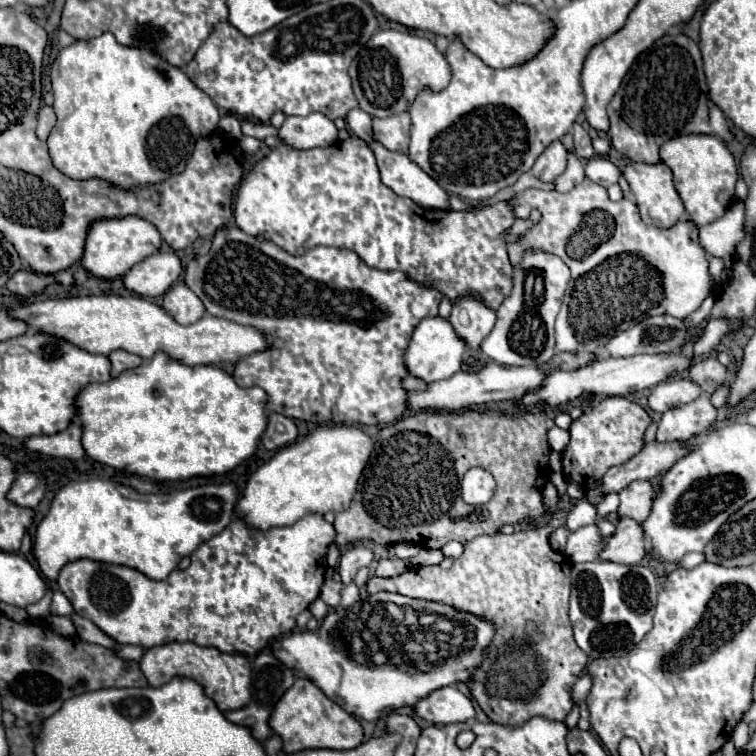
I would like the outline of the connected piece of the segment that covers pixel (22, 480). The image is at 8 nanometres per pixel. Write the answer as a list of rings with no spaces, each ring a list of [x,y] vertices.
[[[20,472],[16,482],[10,488],[8,500],[12,500],[18,506],[36,508],[46,492],[46,478],[36,472]]]

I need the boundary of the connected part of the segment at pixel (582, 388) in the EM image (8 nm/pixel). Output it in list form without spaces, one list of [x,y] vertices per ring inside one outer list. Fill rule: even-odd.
[[[672,352],[672,354],[638,354],[638,356],[628,356],[628,358],[608,358],[602,362],[596,362],[592,366],[584,366],[578,370],[554,370],[552,374],[546,376],[544,386],[536,392],[524,394],[518,402],[522,404],[536,404],[536,402],[548,402],[550,406],[560,406],[566,402],[572,402],[576,398],[582,398],[586,394],[596,394],[598,398],[606,396],[630,396],[634,392],[652,388],[660,382],[666,382],[668,378],[676,378],[684,372],[694,362],[694,354],[686,356],[682,352]]]

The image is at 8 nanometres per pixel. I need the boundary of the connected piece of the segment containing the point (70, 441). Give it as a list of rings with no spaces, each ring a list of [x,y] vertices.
[[[72,422],[64,432],[52,436],[32,436],[24,440],[24,444],[32,452],[42,452],[52,458],[70,458],[82,460],[86,456],[82,448],[82,426],[80,422]]]

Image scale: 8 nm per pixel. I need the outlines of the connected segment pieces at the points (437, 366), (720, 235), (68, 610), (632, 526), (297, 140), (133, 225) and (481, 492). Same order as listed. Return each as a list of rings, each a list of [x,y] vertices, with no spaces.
[[[430,316],[430,318],[424,318],[418,324],[418,328],[414,330],[410,346],[406,350],[406,366],[412,376],[422,378],[426,382],[446,380],[462,368],[464,352],[466,352],[466,342],[462,342],[462,338],[458,338],[450,320],[442,318],[442,316]]]
[[[734,200],[726,214],[708,226],[700,228],[700,242],[712,256],[726,260],[726,268],[732,266],[734,248],[744,238],[744,202]]]
[[[58,590],[58,592],[54,592],[50,610],[52,610],[52,614],[56,614],[56,616],[70,616],[70,614],[74,612],[74,608],[72,608],[70,600],[68,600],[60,590]]]
[[[622,518],[616,526],[616,534],[608,538],[602,560],[612,560],[618,564],[638,564],[646,554],[644,548],[644,530],[640,522],[632,518]]]
[[[312,112],[308,116],[286,116],[284,126],[278,130],[284,144],[294,148],[318,148],[338,142],[338,130],[330,118]]]
[[[138,216],[100,218],[100,220],[94,220],[88,228],[84,254],[82,254],[82,266],[92,276],[118,278],[118,276],[124,276],[134,264],[158,252],[160,244],[162,244],[162,238],[156,226],[152,222],[146,222],[144,218],[138,218]]]
[[[470,468],[462,478],[462,498],[466,504],[486,504],[494,496],[496,482],[484,468]]]

